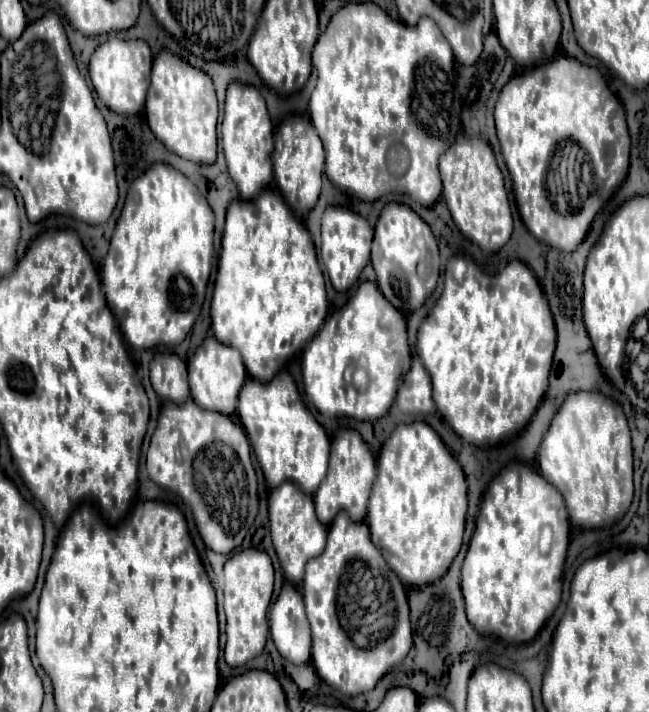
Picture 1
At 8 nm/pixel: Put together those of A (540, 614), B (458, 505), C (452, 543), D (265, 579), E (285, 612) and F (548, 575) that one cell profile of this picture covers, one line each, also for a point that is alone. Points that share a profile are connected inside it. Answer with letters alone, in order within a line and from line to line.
A F
B C
D
E

